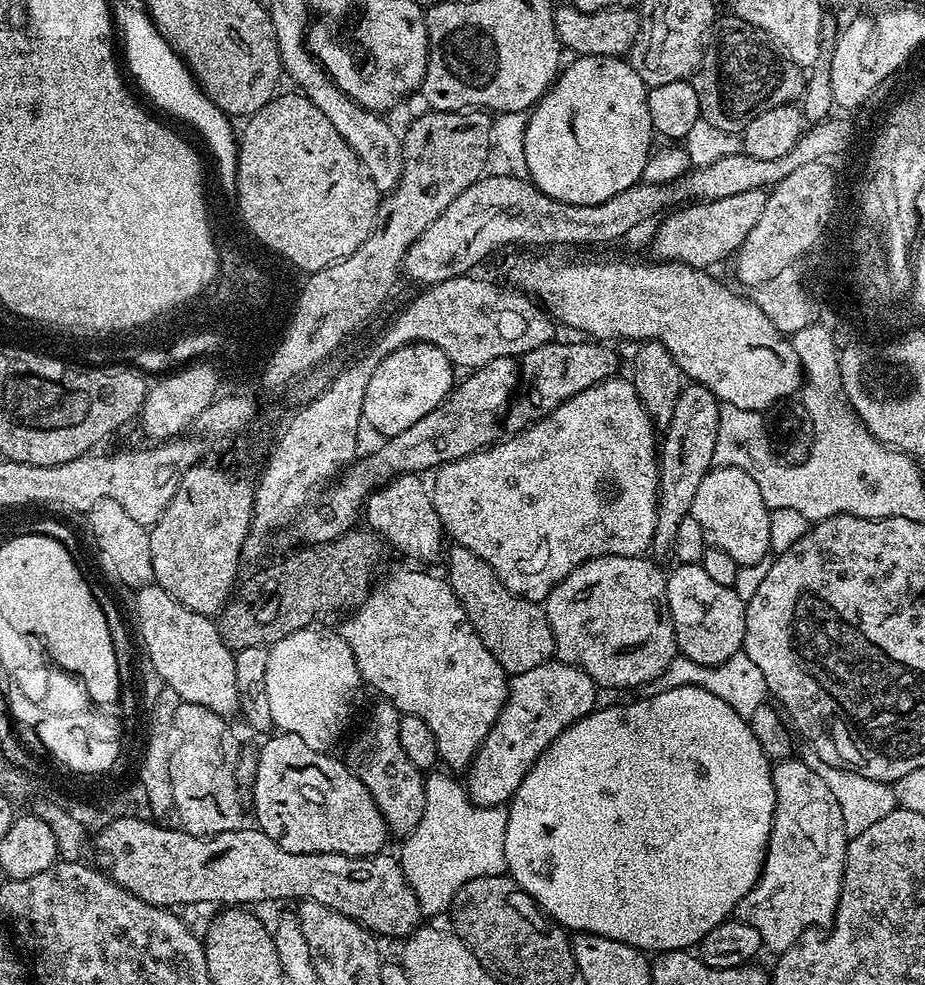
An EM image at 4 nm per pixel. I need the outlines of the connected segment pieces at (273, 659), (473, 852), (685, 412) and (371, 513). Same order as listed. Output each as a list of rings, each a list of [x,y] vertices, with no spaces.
[[[303,628],[269,647],[266,694],[272,723],[279,731],[297,734],[306,746],[328,752],[346,728],[362,681],[349,644],[338,632],[318,629]]]
[[[432,770],[424,776],[424,793],[426,794],[426,806],[422,810],[422,818],[418,822],[418,826],[414,826],[414,830],[403,841],[404,844],[398,851],[398,859],[400,861],[400,869],[404,872],[406,882],[412,890],[414,890],[414,896],[418,898],[418,904],[420,911],[425,917],[428,916],[440,916],[449,911],[454,902],[454,898],[458,894],[458,890],[462,890],[462,886],[466,886],[466,882],[470,882],[474,878],[482,878],[483,876],[502,876],[507,873],[508,863],[506,862],[506,822],[508,821],[508,813],[503,807],[499,808],[483,808],[480,804],[473,804],[472,797],[468,795],[465,785],[460,784],[454,780],[447,771],[440,772],[441,770]]]
[[[695,382],[685,383],[684,389],[678,394],[678,402],[674,402],[674,414],[670,414],[670,422],[663,429],[662,443],[658,448],[660,496],[656,500],[656,525],[650,549],[653,557],[673,555],[678,525],[682,523],[682,518],[691,513],[698,485],[714,467],[712,459],[714,442],[718,442],[720,405],[715,394]]]
[[[407,472],[401,476],[393,476],[387,484],[379,487],[376,491],[368,495],[364,505],[363,515],[368,516],[367,527],[371,531],[379,534],[385,541],[388,540],[401,552],[404,556],[409,556],[412,560],[421,560],[421,565],[432,566],[436,559],[441,559],[442,553],[445,551],[446,533],[442,522],[438,518],[438,514],[434,510],[434,502],[432,501],[432,493],[427,483],[423,484],[421,477],[414,472]]]

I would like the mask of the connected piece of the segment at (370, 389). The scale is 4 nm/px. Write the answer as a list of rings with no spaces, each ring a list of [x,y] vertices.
[[[407,344],[394,354],[382,358],[378,370],[370,378],[370,386],[366,386],[366,398],[362,402],[364,411],[363,423],[368,424],[380,435],[387,438],[394,434],[402,434],[409,426],[414,426],[418,418],[426,418],[430,410],[438,407],[454,387],[452,380],[454,366],[438,346],[429,344]]]

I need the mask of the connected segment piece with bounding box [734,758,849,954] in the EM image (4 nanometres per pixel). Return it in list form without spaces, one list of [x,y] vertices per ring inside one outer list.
[[[789,758],[772,764],[772,781],[776,791],[774,818],[770,826],[768,849],[764,855],[764,871],[760,881],[736,904],[735,919],[754,926],[762,938],[764,948],[779,954],[790,950],[813,930],[831,925],[838,910],[842,890],[842,874],[846,862],[849,838],[843,829],[842,813],[829,787],[799,758]]]

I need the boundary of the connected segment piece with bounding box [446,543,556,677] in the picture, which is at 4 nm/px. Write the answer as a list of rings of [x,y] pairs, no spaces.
[[[453,543],[447,549],[446,560],[447,556],[446,579],[449,586],[466,610],[478,638],[482,638],[482,646],[486,646],[486,650],[494,654],[498,666],[502,666],[509,677],[534,670],[534,666],[542,666],[555,657],[554,634],[543,607],[537,601],[515,596],[510,590],[506,590],[498,574],[494,574],[491,566],[482,562],[482,558],[474,554],[474,550],[466,550],[466,546]]]

